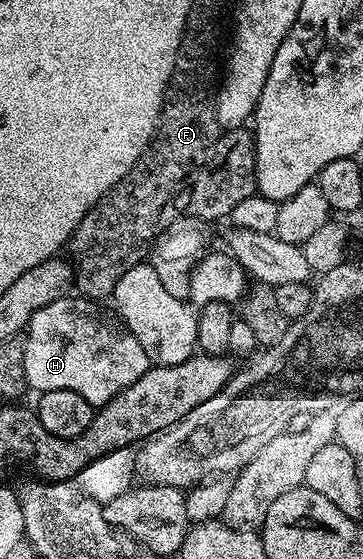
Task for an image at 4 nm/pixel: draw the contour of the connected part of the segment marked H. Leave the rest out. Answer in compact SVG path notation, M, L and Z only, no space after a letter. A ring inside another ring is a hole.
M68 295L49 303L49 307L41 307L41 311L33 314L26 327L23 341L28 390L36 394L49 391L77 391L81 399L85 399L92 407L98 407L109 403L109 399L125 391L129 383L137 383L137 379L141 379L141 375L145 375L145 371L152 368L151 360L145 355L141 343L137 343L137 339L133 339L131 332L124 329L122 324L114 320L106 321L99 314L99 308L100 306L90 299Z

